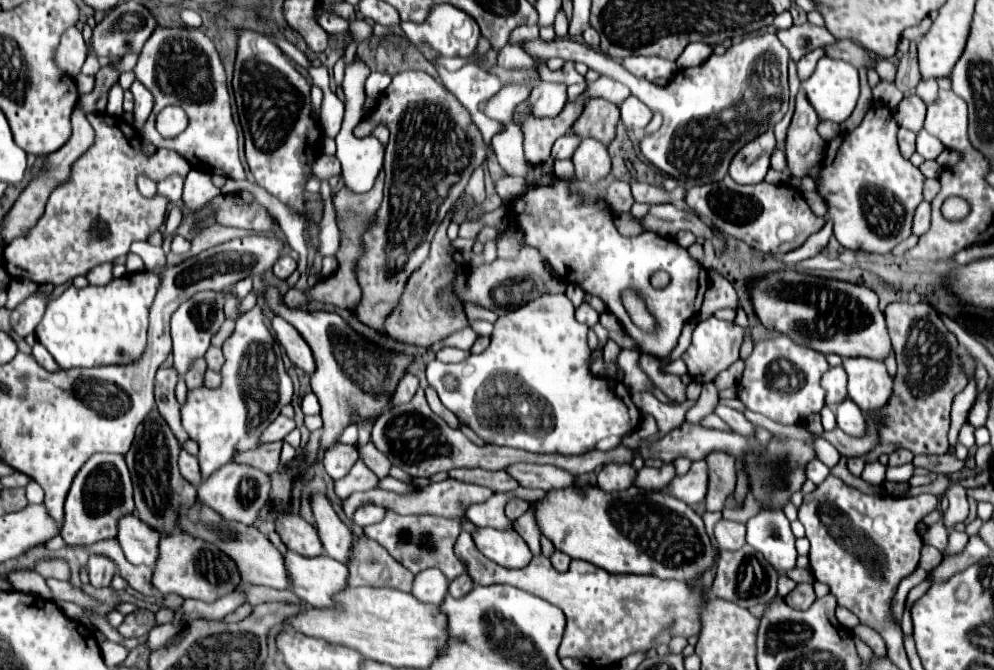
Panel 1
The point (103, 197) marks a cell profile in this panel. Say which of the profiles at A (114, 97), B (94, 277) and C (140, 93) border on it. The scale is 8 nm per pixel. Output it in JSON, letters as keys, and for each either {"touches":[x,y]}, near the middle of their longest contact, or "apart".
{"A":{"touches":[112,115]},"B":{"touches":[98,265]},"C":{"touches":[135,128]}}

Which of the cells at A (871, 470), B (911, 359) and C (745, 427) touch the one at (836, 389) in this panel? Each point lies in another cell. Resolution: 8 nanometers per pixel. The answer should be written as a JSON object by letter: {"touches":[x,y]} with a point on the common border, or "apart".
{"A":"apart","B":"apart","C":"apart"}

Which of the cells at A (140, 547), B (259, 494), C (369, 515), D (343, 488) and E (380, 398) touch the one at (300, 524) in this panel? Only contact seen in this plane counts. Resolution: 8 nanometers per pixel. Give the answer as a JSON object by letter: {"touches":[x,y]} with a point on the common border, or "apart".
{"A":"apart","B":"apart","C":"apart","D":"apart","E":{"touches":[279,516]}}

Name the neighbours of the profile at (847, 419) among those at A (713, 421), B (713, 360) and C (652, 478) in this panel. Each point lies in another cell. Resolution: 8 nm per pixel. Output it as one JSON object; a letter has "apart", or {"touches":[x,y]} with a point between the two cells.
{"A":"apart","B":"apart","C":"apart"}

